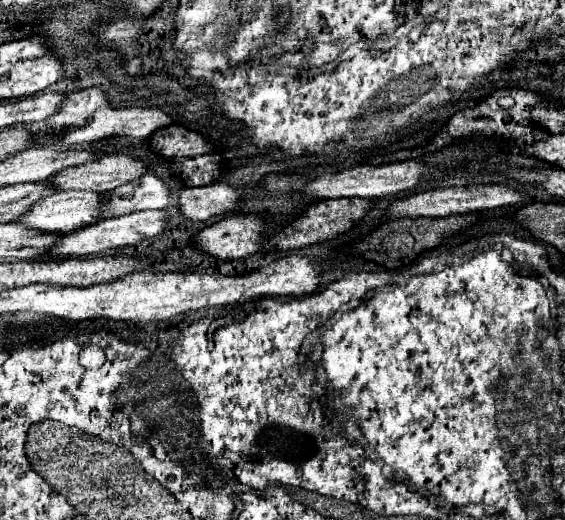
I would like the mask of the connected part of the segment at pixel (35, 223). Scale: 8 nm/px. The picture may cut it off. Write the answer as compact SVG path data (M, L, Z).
M60 191L52 197L46 197L44 201L38 201L24 213L24 217L18 217L16 223L22 223L28 229L36 229L42 233L72 233L80 229L82 225L88 225L98 219L98 211L102 207L102 195L94 191Z

